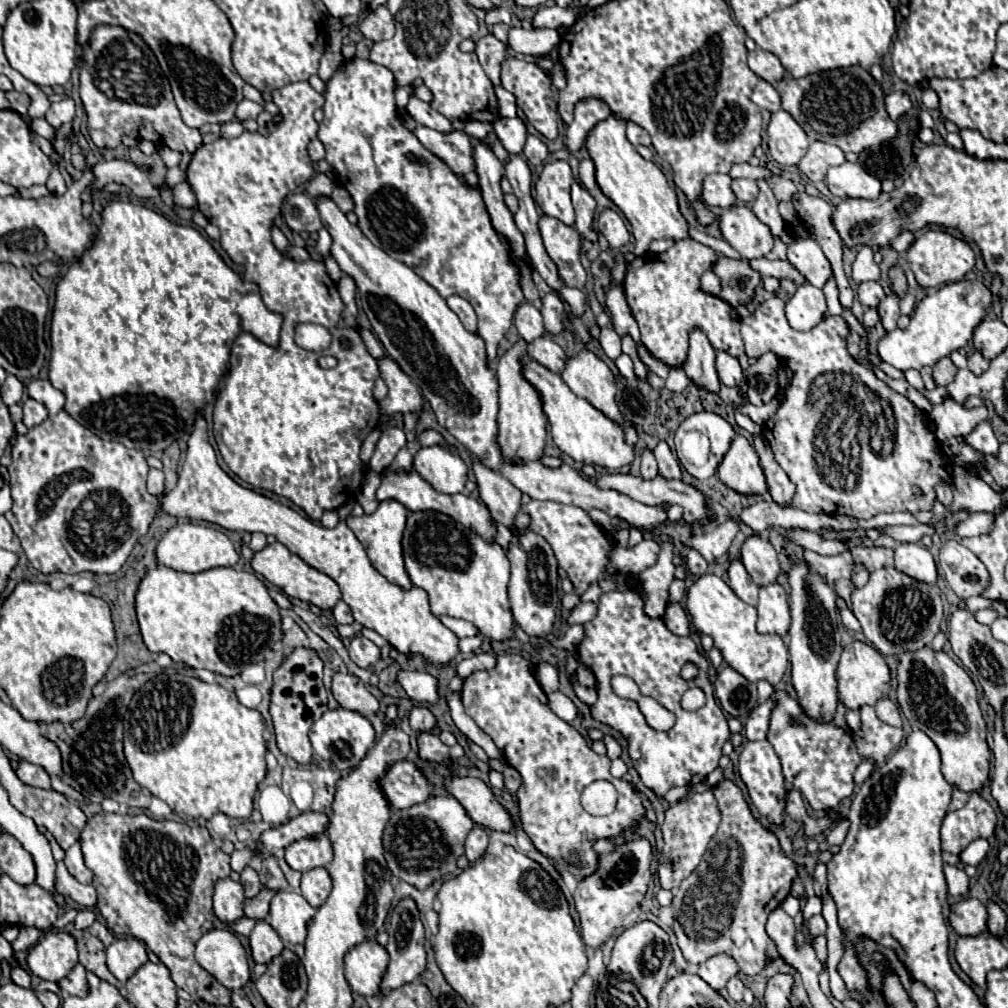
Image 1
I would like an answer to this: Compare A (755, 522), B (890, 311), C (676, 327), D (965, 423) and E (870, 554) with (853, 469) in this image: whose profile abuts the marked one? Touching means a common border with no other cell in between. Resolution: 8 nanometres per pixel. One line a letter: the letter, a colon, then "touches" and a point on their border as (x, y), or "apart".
A: touches (851, 516)
B: apart
C: touches (742, 339)
D: touches (933, 430)
E: apart

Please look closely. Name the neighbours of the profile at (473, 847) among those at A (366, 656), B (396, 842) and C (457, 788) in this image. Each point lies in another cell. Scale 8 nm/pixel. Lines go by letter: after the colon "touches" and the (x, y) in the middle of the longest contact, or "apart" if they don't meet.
A: apart
B: touches (466, 837)
C: touches (482, 826)

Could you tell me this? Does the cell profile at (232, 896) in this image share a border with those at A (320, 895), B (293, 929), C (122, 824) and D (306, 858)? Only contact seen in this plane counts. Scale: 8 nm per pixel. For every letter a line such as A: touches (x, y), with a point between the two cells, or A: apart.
A: apart
B: apart
C: touches (213, 894)
D: apart

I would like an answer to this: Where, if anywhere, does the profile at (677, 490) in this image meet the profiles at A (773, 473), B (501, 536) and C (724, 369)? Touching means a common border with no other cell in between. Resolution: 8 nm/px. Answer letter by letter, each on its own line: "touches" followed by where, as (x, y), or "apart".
A: apart
B: apart
C: apart

